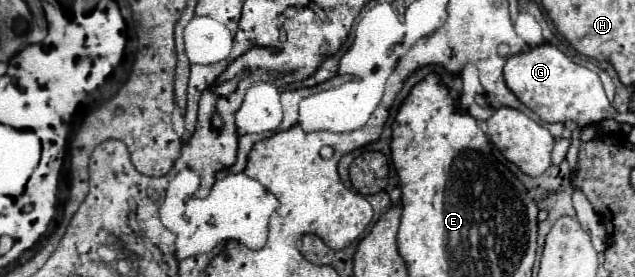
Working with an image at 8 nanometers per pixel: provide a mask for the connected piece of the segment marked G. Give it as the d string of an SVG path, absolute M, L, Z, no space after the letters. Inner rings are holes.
M540 44L530 48L528 52L514 54L506 60L504 66L506 86L516 94L516 98L530 108L542 122L566 122L576 120L578 128L572 132L572 146L566 154L572 170L576 170L578 162L578 146L580 146L580 130L590 122L600 122L604 118L618 118L618 112L610 106L602 82L596 72L574 64L564 52L560 52L552 44ZM558 92L558 94L556 94ZM582 106L582 108L574 108Z

